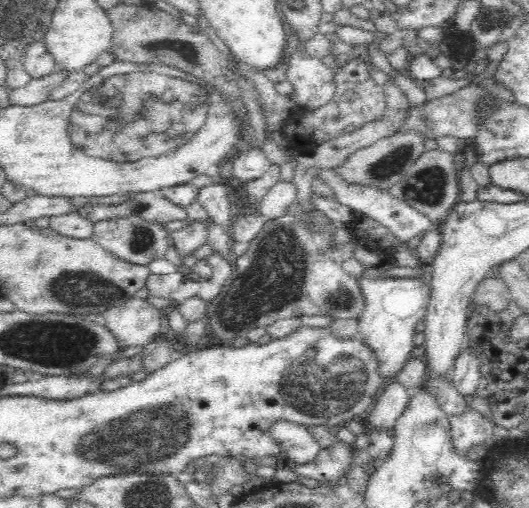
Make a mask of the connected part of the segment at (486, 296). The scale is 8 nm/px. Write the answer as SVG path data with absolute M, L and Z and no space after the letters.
M485 277L475 289L474 306L489 307L492 311L503 311L512 299L510 288L502 277Z

